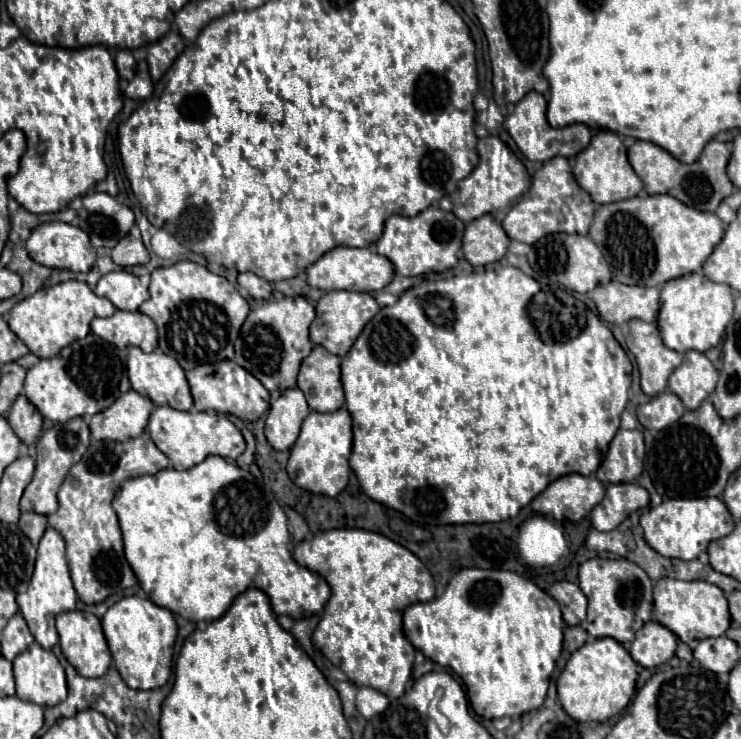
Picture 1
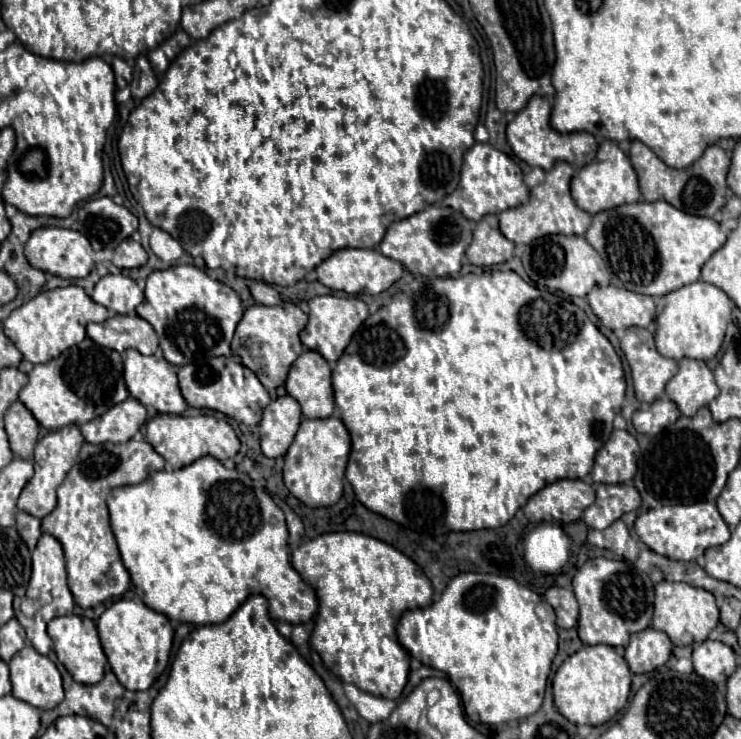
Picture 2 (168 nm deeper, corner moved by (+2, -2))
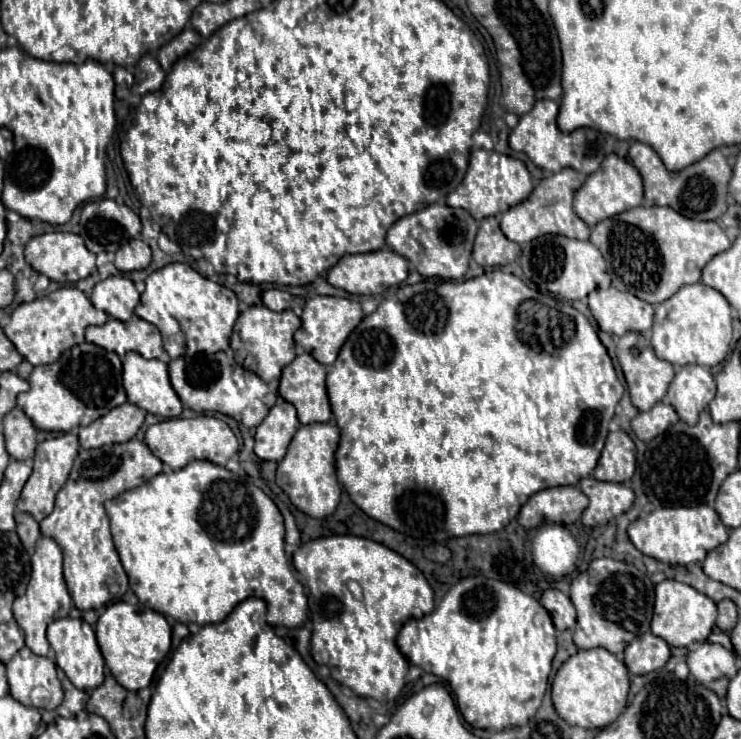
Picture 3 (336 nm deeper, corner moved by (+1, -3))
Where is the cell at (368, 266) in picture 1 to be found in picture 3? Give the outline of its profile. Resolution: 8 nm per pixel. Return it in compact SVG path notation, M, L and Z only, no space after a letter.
M376 250L366 254L348 254L342 256L342 260L328 270L328 284L346 290L350 294L362 294L362 296L374 296L384 292L390 286L396 286L408 278L408 260L398 256L392 250Z

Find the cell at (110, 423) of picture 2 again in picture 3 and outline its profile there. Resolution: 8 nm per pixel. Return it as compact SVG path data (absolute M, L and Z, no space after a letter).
M122 404L112 408L106 416L98 418L88 426L80 426L78 436L84 448L100 448L106 444L126 442L136 436L144 422L146 412L136 404Z

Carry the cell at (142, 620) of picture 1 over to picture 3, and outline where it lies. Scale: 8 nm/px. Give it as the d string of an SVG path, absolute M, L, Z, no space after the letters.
M118 600L110 604L106 612L100 616L96 624L96 638L106 666L110 668L118 684L122 684L126 690L138 692L142 688L148 688L158 664L170 652L172 628L162 614L146 606L132 606L128 602Z

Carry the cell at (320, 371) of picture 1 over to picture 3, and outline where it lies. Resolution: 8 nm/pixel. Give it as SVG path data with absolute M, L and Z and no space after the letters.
M300 354L282 370L280 396L294 404L302 424L328 422L332 418L326 394L326 368L310 354Z

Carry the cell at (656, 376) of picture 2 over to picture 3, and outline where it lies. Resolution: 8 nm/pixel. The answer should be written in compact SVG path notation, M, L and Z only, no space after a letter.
M626 332L618 344L616 344L616 356L622 366L624 378L628 382L630 400L638 410L650 410L656 402L660 402L668 390L668 384L674 378L674 366L666 360L660 360L654 354L654 348L650 344L650 336L642 332Z

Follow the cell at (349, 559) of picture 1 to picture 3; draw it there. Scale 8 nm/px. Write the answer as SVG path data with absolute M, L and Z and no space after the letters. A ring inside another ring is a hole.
M350 534L316 538L310 540L308 544L302 544L294 552L294 568L310 594L308 606L314 622L312 630L314 660L318 664L326 664L330 668L332 678L352 688L354 694L374 698L378 702L394 700L404 688L410 666L396 646L396 634L410 616L430 614L434 610L434 591L424 578L424 574L412 562L408 562L398 552L386 548L384 544ZM348 580L356 580L362 586L364 602L350 598L350 590L346 588Z

